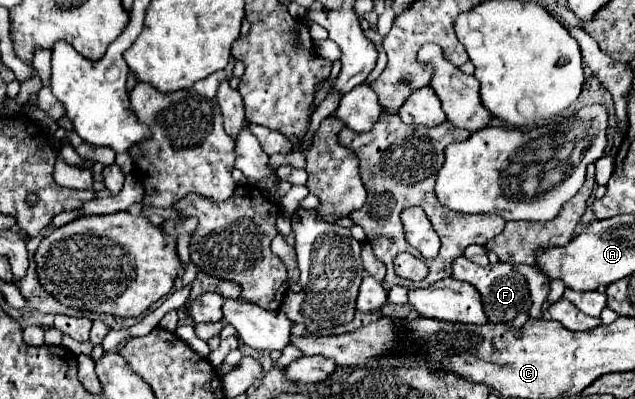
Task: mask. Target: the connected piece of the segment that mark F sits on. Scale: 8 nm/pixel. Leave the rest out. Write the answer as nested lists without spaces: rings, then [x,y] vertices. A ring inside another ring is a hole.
[[[464,256],[454,260],[454,278],[470,282],[482,296],[482,306],[490,322],[512,322],[520,312],[528,312],[532,308],[532,298],[528,290],[528,282],[522,274],[518,274],[512,264],[490,264],[490,266],[478,266]]]

